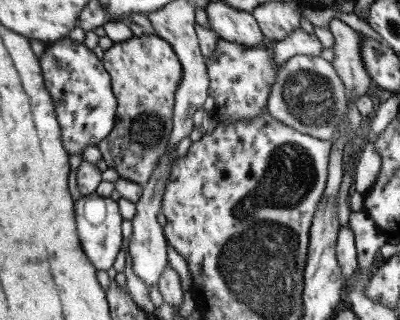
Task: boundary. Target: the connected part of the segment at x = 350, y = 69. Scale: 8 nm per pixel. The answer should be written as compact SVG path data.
M337 18L329 21L329 32L333 36L335 56L331 63L344 85L347 102L350 94L364 96L371 86L371 78L361 59L361 36Z

